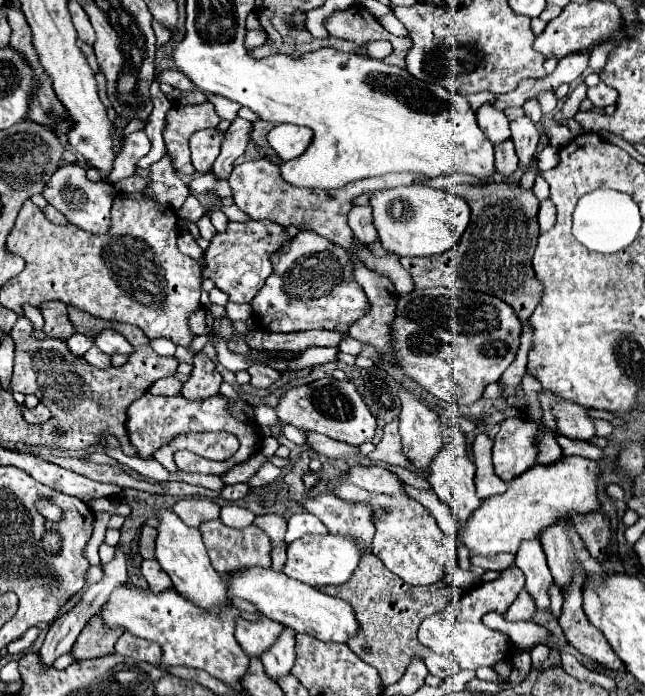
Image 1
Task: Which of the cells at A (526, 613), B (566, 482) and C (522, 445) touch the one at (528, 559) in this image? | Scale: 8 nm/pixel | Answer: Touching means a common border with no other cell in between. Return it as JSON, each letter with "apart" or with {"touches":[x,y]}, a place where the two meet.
{"A":{"touches":[531,596]},"B":{"touches":[525,539]},"C":"apart"}

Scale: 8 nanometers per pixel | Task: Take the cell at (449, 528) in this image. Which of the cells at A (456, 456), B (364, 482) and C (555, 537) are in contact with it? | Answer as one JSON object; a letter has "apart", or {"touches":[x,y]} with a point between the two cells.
{"A":{"touches":[445,503]},"B":{"touches":[423,507]},"C":"apart"}

